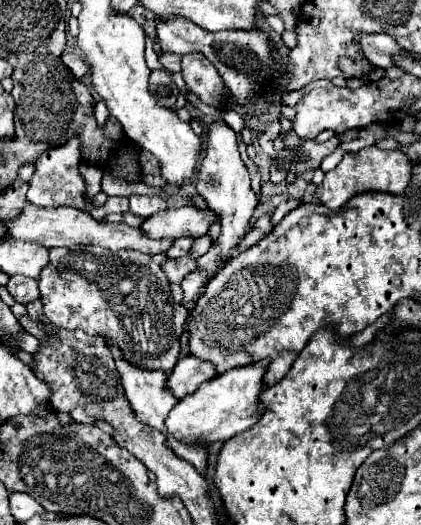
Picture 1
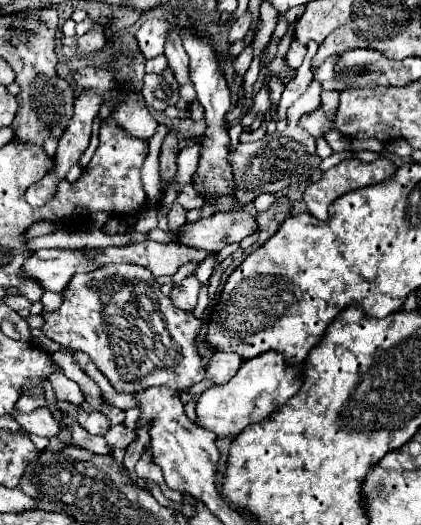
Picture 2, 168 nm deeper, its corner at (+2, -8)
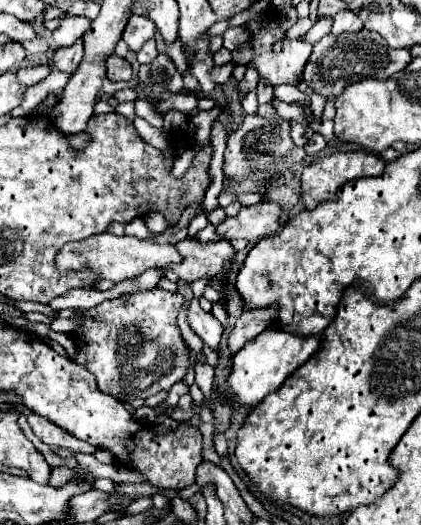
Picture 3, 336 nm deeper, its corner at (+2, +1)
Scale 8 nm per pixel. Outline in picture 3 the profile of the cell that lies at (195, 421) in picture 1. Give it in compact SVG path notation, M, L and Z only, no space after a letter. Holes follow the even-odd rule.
M268 327L266 331L262 331L254 341L246 343L232 357L232 371L228 375L228 387L232 389L236 401L242 407L256 407L258 403L262 403L266 395L280 389L282 383L318 351L318 343L320 343L320 335L302 339L282 329L274 329L274 327Z

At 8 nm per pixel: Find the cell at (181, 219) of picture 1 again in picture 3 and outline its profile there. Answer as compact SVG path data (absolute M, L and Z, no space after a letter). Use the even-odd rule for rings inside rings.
M260 201L250 207L242 207L238 215L226 217L220 225L216 225L216 233L226 241L230 239L248 239L260 241L262 237L274 235L278 231L280 207L270 201Z

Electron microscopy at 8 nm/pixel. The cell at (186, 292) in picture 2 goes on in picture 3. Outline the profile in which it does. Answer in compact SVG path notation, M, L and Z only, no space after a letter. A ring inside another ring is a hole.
M192 297L188 305L188 323L206 345L210 345L212 349L218 349L218 343L222 339L222 325L214 319L214 315L210 315L200 307L196 297Z

